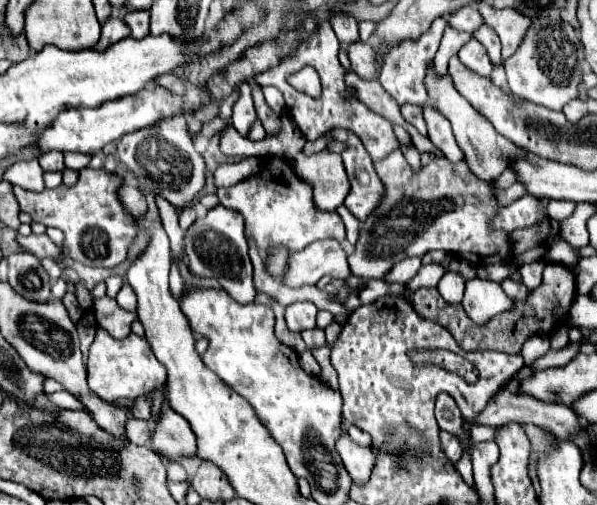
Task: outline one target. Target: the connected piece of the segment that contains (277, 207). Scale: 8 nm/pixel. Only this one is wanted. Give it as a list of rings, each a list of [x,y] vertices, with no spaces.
[[[285,158],[265,160],[265,170],[261,174],[257,174],[255,178],[241,180],[235,186],[219,188],[217,196],[221,200],[229,200],[231,210],[237,210],[245,218],[245,236],[253,236],[257,240],[261,258],[267,256],[271,244],[283,244],[289,246],[289,250],[299,252],[315,240],[345,240],[345,226],[339,214],[315,210],[315,204],[311,202],[311,186],[295,178],[291,162]]]

